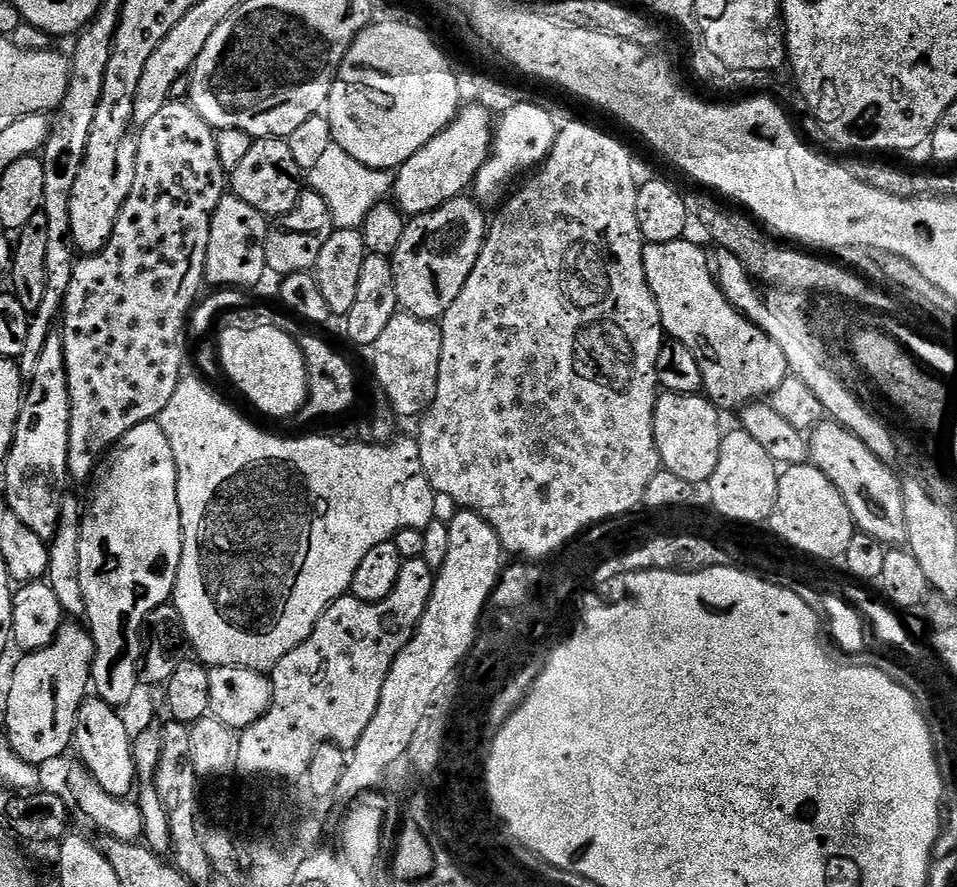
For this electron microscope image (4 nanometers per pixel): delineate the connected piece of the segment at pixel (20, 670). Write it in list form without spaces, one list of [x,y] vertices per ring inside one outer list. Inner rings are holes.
[[[64,622],[51,644],[20,657],[21,660],[12,672],[12,681],[8,684],[8,697],[4,700],[4,728],[8,731],[6,744],[18,758],[24,759],[28,764],[39,766],[50,758],[58,758],[69,751],[76,711],[80,708],[81,700],[89,695],[88,680],[90,684],[94,645],[85,627],[79,628],[76,622]]]

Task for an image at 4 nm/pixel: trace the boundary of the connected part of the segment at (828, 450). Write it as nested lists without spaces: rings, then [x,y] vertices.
[[[820,422],[811,429],[807,437],[807,459],[812,467],[816,468],[823,474],[826,479],[829,476],[836,476],[836,480],[844,480],[844,484],[852,484],[860,472],[868,472],[868,480],[884,480],[884,484],[876,484],[876,488],[868,488],[868,492],[876,492],[876,504],[880,508],[896,508],[896,512],[903,515],[903,496],[901,493],[901,481],[896,481],[896,476],[891,472],[889,465],[878,459],[874,453],[860,441],[855,434],[848,432],[842,425],[835,422]]]

